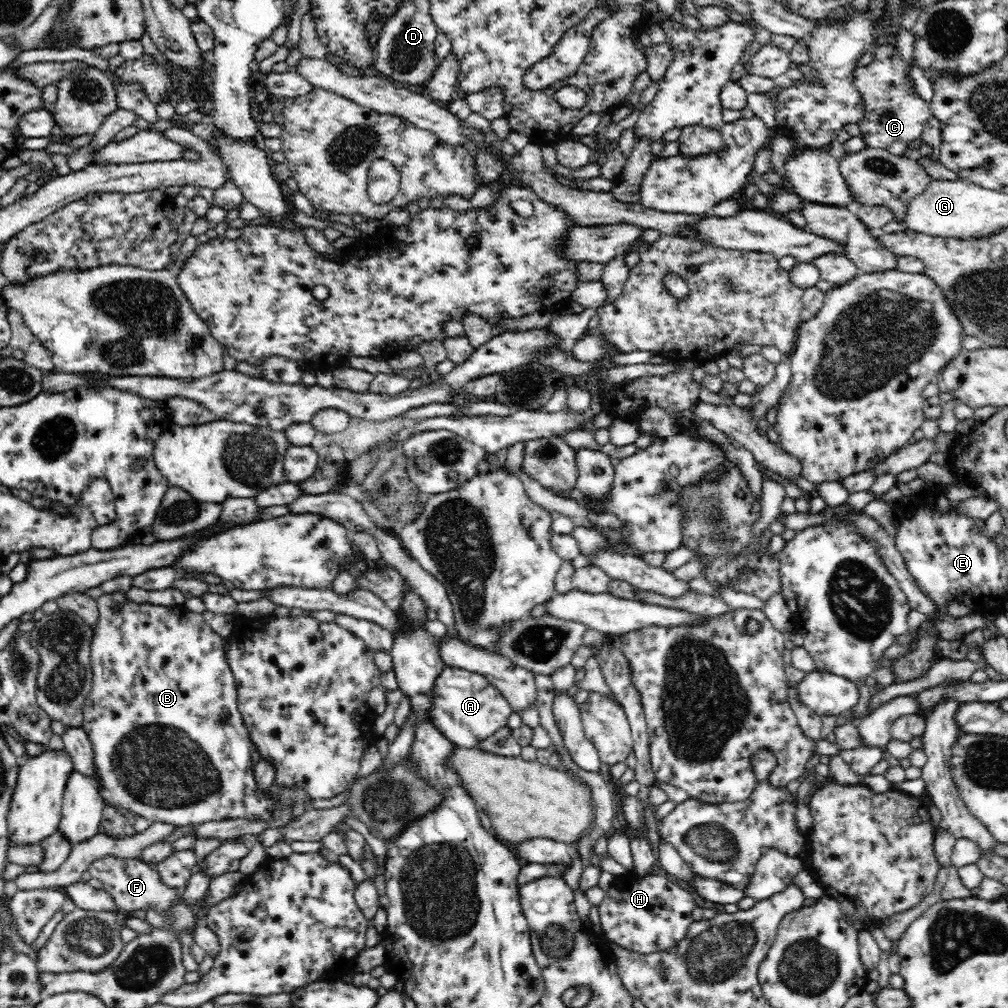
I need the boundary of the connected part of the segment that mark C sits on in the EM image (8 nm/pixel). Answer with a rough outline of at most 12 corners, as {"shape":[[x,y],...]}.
{"shape":[[895,45],[852,72],[868,147],[903,156],[929,102],[913,91]]}

